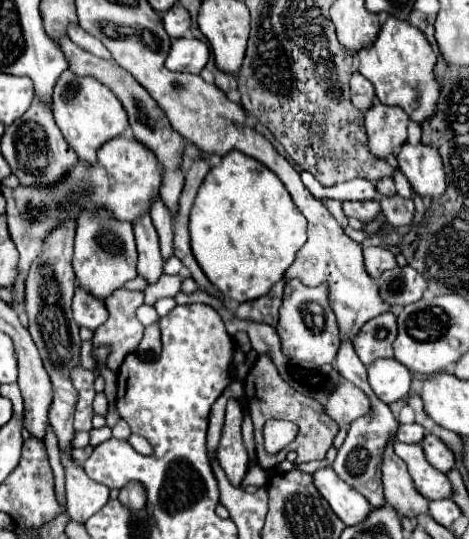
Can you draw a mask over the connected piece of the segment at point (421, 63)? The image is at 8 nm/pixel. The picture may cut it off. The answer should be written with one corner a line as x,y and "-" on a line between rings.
388,17
378,33
378,39
370,47
358,51
358,59
358,71
372,81
380,103
402,107
416,123
426,121
430,113
434,113
434,103
438,101
440,91
440,85
434,81
432,75
436,53
432,51
432,45
418,27
408,21

